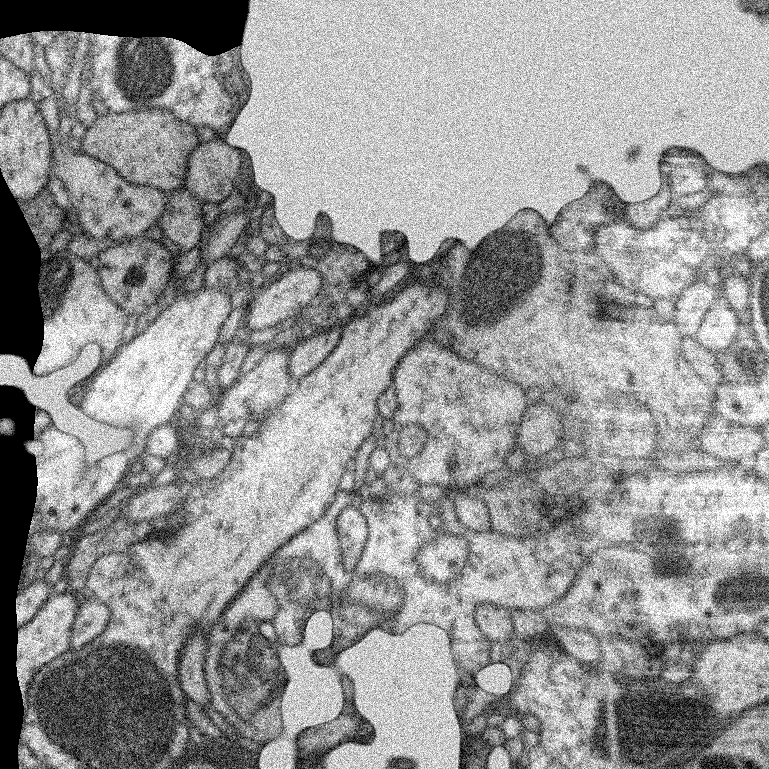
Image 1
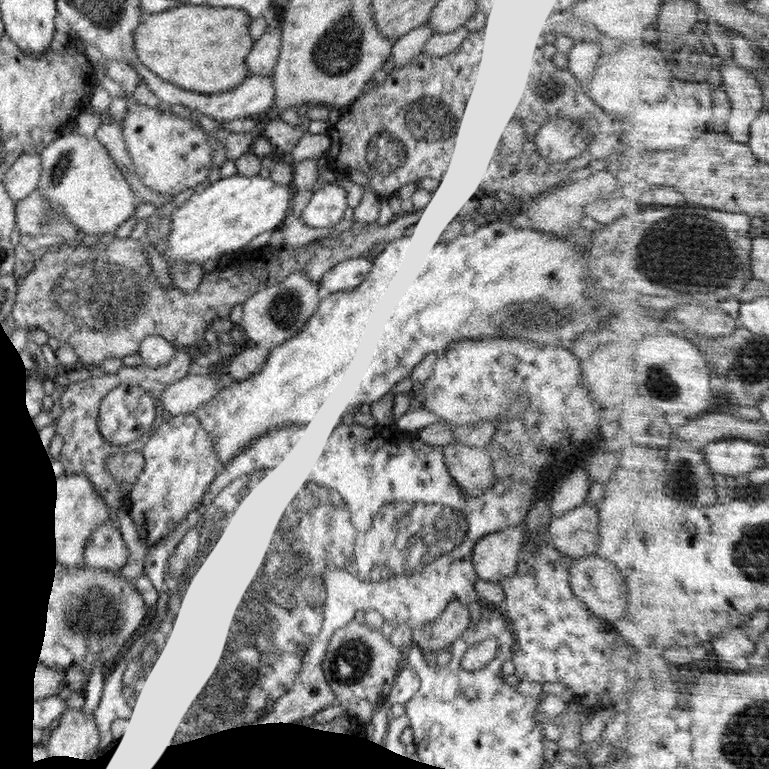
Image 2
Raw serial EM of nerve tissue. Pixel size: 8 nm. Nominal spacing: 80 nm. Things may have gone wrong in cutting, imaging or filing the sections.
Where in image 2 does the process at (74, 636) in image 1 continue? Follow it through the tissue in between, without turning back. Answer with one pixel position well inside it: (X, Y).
(107, 550)

